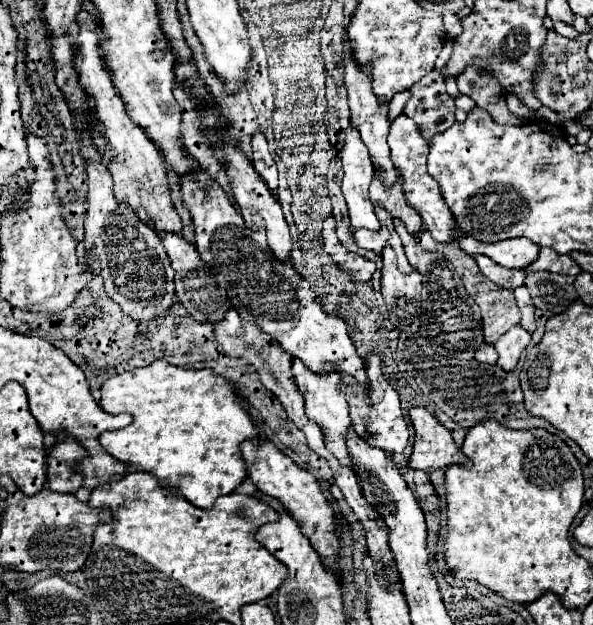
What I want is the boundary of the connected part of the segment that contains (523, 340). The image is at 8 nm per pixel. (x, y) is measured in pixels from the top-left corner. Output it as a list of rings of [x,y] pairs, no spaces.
[[[519,325],[513,327],[509,333],[505,333],[505,337],[501,337],[501,341],[497,341],[495,351],[499,353],[499,361],[497,365],[503,371],[513,371],[521,351],[529,345],[531,341],[531,333],[525,333],[525,329],[521,329]]]

